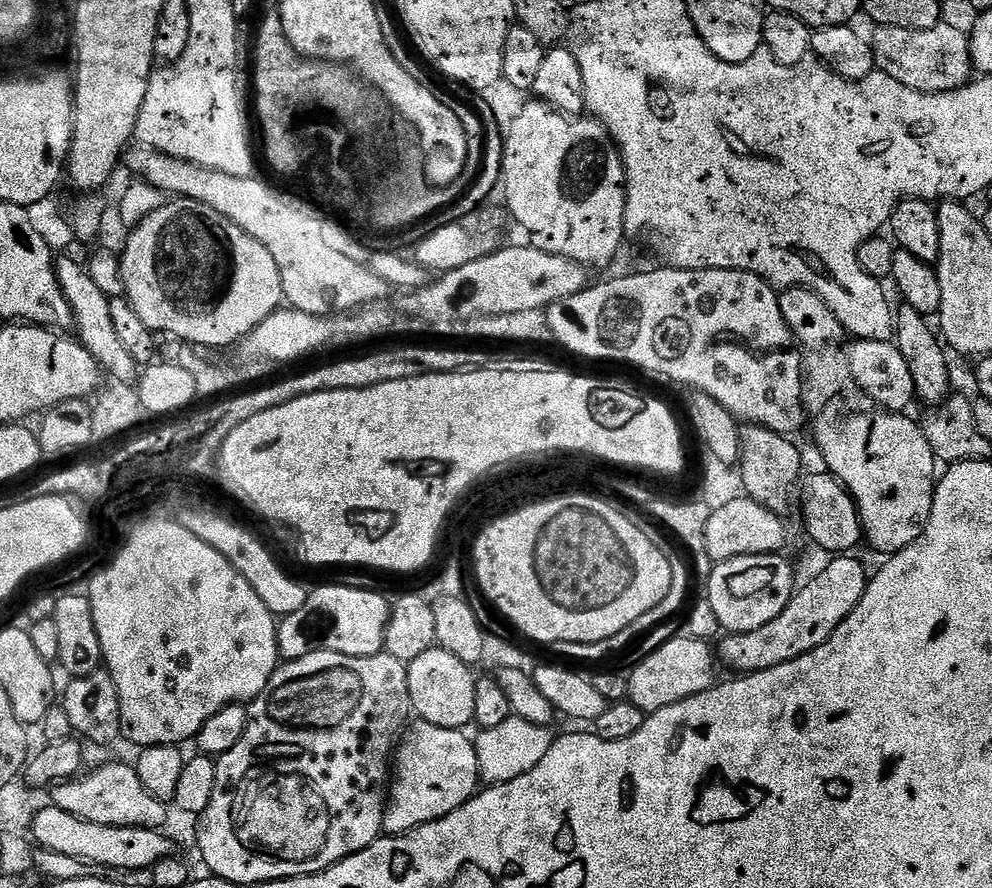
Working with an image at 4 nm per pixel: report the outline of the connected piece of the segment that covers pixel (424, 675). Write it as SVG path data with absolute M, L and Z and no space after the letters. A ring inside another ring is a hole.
M438 646L426 650L426 654L414 658L408 665L408 681L410 682L410 698L412 699L412 711L423 723L442 726L443 728L467 729L467 724L474 721L474 696L476 694L477 673L462 658L454 658L446 650Z

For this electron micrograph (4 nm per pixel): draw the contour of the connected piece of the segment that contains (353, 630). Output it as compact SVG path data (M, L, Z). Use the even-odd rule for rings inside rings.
M328 584L325 588L312 588L306 602L294 614L283 617L279 621L276 637L281 657L285 661L297 660L311 652L337 652L347 656L366 658L376 656L384 651L386 626L390 622L393 601L387 600L380 592L367 592L364 588L347 588L344 584Z

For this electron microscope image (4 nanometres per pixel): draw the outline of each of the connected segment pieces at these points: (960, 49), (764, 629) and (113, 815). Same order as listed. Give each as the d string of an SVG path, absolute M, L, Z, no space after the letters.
M939 23L930 26L930 30L906 30L898 26L886 26L885 28L877 27L876 33L871 33L872 49L874 50L874 58L876 59L876 67L881 72L890 74L890 78L895 78L896 81L902 82L902 86L910 86L910 90L918 90L919 92L949 92L950 90L958 90L962 86L966 86L973 79L974 69L972 67L972 55L970 54L970 42L968 41L969 33L964 32L960 28L956 28L955 23L944 24Z
M840 554L833 558L830 566L818 574L818 578L807 581L793 595L786 610L782 610L774 622L766 622L766 626L758 626L758 630L725 635L719 641L720 648L718 644L719 663L723 667L725 664L726 667L733 668L733 673L736 674L761 672L782 666L782 662L802 658L802 654L810 654L810 650L822 646L822 642L826 642L830 634L834 634L834 630L838 630L841 622L851 614L854 606L862 602L870 572L869 569L864 569L862 561L855 560L854 557L852 554Z
M104 764L101 768L96 768L92 773L81 775L71 782L61 782L51 789L51 803L55 807L66 810L86 822L98 822L102 826L126 826L127 828L154 828L163 829L166 822L166 812L168 805L162 803L146 786L142 786L142 778L138 778L135 767L128 764Z

